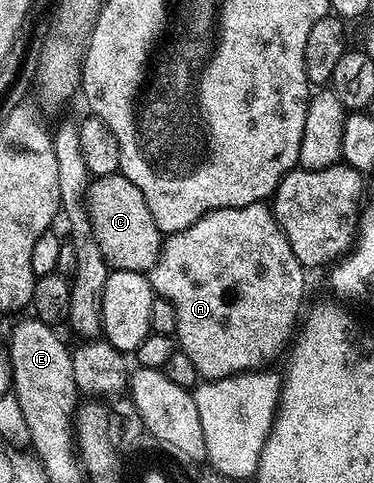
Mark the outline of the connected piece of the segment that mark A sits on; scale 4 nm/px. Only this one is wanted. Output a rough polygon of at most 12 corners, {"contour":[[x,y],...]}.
{"contour":[[271,206],[175,232],[150,282],[204,381],[293,336],[306,268]]}

